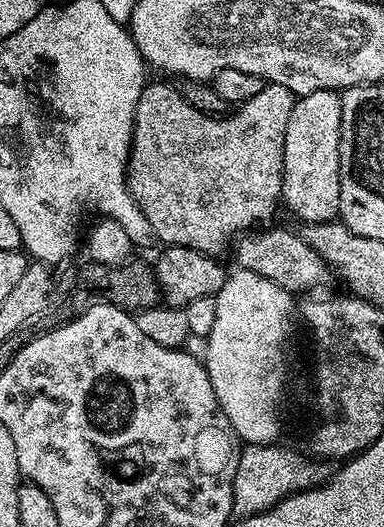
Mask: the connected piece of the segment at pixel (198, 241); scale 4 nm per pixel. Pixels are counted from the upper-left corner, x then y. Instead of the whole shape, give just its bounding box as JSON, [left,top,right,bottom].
[127,83,296,259]

